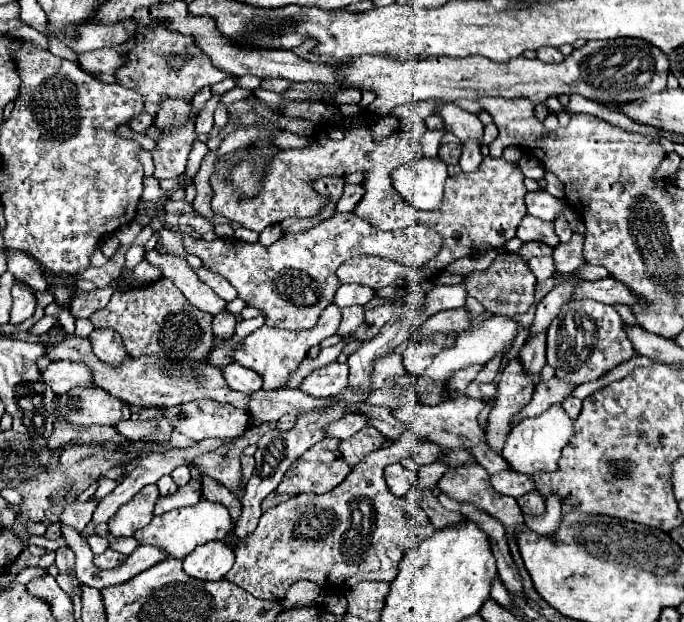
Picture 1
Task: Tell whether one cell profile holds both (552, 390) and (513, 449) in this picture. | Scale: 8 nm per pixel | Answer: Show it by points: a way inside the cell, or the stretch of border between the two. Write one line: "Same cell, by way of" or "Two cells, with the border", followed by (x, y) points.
Two cells, with the border (511, 427), (517, 426), (522, 420), (525, 420), (526, 418), (540, 416), (540, 414), (544, 413), (545, 409), (550, 408), (551, 405), (561, 404)

